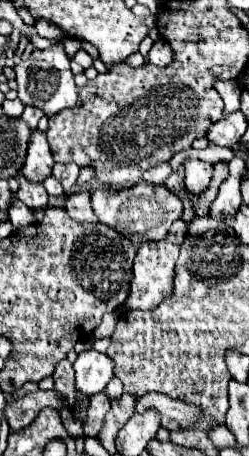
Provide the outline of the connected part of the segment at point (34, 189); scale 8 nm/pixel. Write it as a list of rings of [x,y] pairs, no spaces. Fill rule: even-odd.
[[[18,173],[18,191],[16,191],[16,197],[26,203],[30,209],[40,209],[40,207],[46,207],[48,203],[48,193],[44,191],[44,187],[40,183],[28,183],[24,179],[24,175]]]

